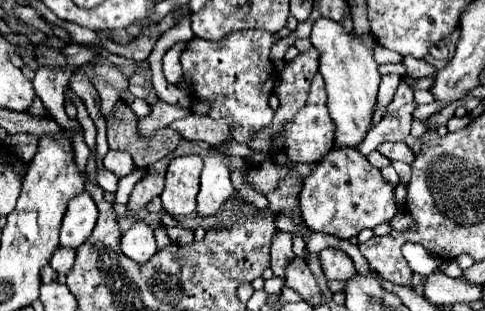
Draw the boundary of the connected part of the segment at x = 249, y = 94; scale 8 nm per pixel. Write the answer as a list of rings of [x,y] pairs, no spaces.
[[[260,29],[228,33],[228,37],[222,37],[220,41],[194,37],[180,57],[184,79],[178,87],[190,91],[198,99],[208,99],[212,103],[208,115],[212,119],[230,119],[232,137],[238,143],[248,143],[260,129],[268,127],[274,117],[274,111],[268,105],[274,87],[274,65],[268,55],[270,47],[278,41],[278,35]]]

